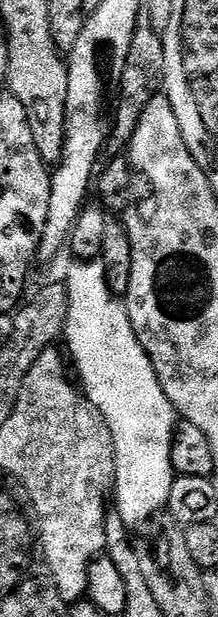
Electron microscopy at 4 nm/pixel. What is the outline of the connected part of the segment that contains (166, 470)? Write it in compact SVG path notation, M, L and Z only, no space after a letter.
M96 260L82 261L74 266L69 273L69 281L67 280L69 318L65 324L63 341L64 344L69 344L68 356L71 361L73 356L73 361L77 364L77 373L81 376L80 384L85 396L103 415L113 437L113 458L117 461L115 512L123 518L126 526L141 527L146 521L158 516L169 504L169 492L175 476L171 451L179 417L157 378L153 360L137 338L126 302L118 299L109 288L109 278L105 275L104 264Z

